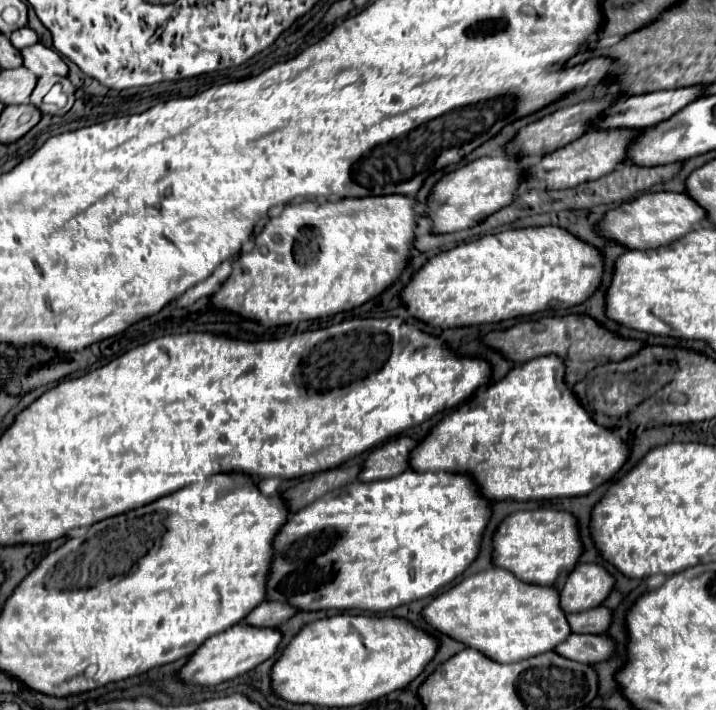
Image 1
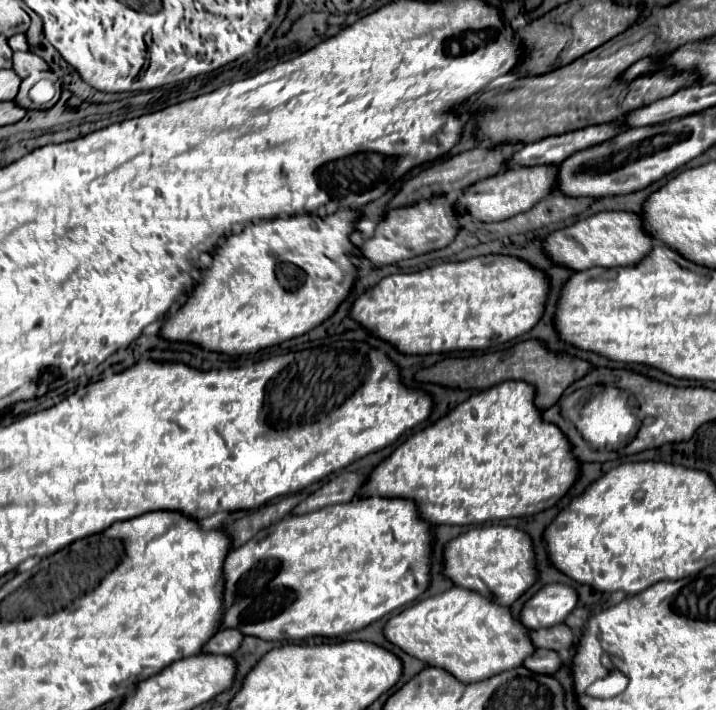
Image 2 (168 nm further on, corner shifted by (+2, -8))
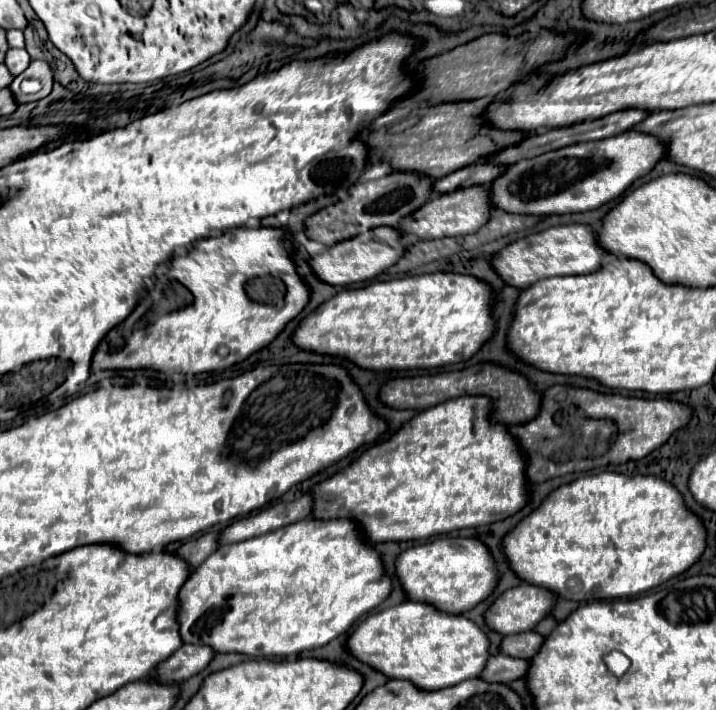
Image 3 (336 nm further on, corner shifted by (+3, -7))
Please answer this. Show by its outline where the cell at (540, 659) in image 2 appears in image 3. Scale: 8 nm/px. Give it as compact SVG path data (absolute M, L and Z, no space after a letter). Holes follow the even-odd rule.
M494 654L488 658L488 662L478 678L484 682L512 682L512 680L522 678L526 674L526 670L528 670L528 660Z

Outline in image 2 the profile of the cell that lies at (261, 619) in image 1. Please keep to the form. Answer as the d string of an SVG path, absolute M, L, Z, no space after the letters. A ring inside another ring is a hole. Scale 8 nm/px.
M223 629L217 631L217 635L213 635L213 641L209 641L203 647L203 653L225 653L231 655L233 651L237 651L243 643L243 633L239 629Z

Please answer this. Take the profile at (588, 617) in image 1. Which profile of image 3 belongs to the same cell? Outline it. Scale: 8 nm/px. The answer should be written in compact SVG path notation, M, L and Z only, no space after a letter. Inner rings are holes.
M522 632L522 634L512 634L504 636L500 642L500 652L512 658L524 658L530 660L534 652L540 648L544 638L536 632Z

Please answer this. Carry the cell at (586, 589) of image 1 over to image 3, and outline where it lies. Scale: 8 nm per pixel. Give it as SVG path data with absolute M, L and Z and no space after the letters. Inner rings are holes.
M520 584L500 594L484 612L484 622L498 634L520 634L532 630L554 606L554 596L548 590Z

